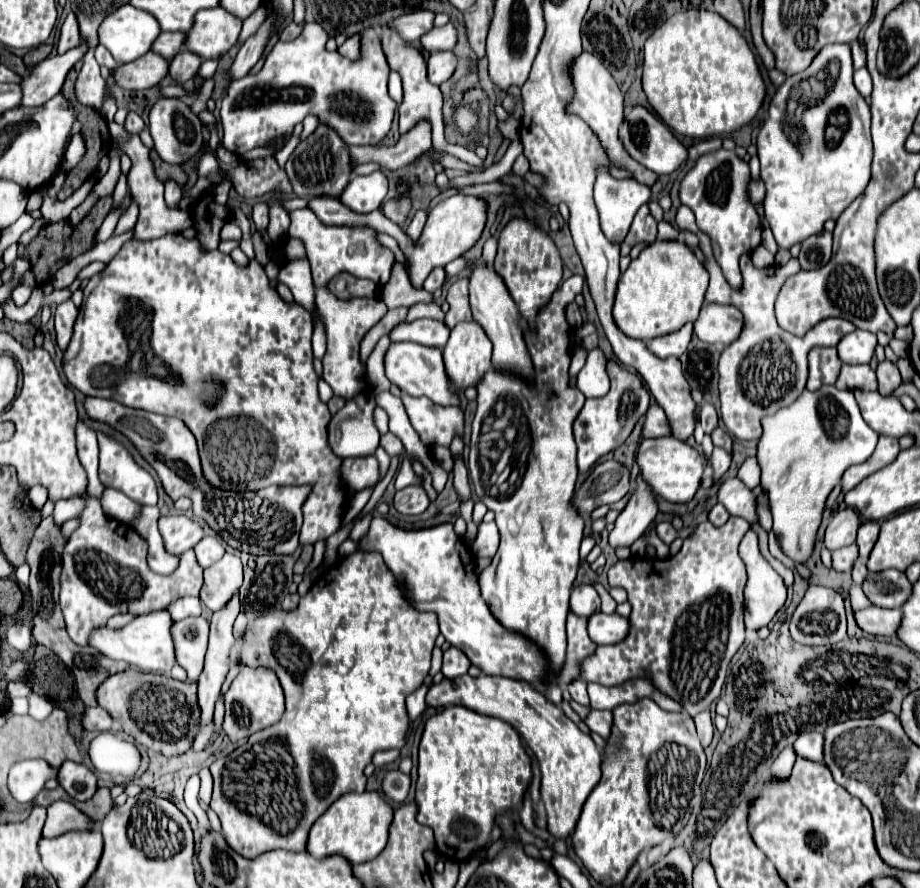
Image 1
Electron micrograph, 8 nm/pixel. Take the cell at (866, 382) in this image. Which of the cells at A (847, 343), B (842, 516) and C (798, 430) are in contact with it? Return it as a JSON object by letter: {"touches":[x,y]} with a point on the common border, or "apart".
{"A":{"touches":[855,364]},"B":"apart","C":{"touches":[843,389]}}

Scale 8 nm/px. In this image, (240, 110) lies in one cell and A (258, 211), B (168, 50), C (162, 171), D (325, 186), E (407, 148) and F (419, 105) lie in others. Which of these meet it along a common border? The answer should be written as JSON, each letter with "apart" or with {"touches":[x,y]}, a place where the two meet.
{"A":"apart","B":"apart","C":"apart","D":{"touches":[335,132]},"E":{"touches":[362,145]},"F":{"touches":[383,51]}}

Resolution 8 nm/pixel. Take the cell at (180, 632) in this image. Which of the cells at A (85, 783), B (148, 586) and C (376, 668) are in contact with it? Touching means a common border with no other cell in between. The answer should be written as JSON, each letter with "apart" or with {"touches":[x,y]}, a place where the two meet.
{"A":"apart","B":"apart","C":"apart"}

